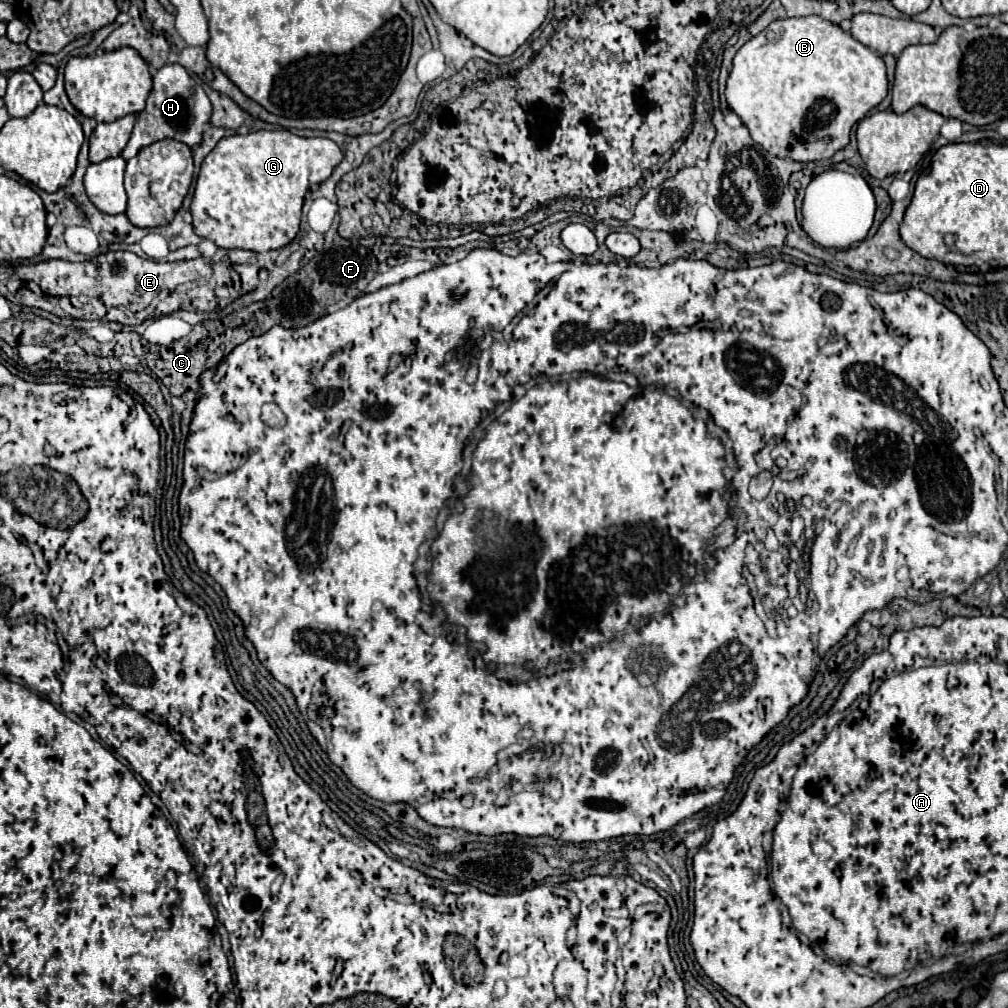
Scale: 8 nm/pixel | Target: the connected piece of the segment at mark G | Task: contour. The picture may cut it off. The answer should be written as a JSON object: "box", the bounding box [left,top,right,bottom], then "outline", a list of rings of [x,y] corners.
{"box":[191,130,341,252],"outline":[[[259,130],[245,136],[233,134],[217,142],[213,152],[203,160],[195,194],[191,202],[193,228],[201,238],[213,240],[219,248],[241,248],[251,252],[269,252],[279,250],[293,242],[299,232],[301,206],[307,190],[313,184],[325,182],[333,168],[341,162],[341,148],[329,138],[301,138],[289,130]]]}

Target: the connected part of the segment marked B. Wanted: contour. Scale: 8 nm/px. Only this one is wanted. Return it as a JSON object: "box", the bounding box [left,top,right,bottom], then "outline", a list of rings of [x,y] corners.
{"box":[725,16,889,162],"outline":[[[803,16],[803,18],[787,18],[787,20],[775,20],[771,22],[763,32],[759,32],[755,38],[751,38],[749,42],[745,42],[741,46],[741,50],[735,54],[733,58],[733,70],[727,78],[727,90],[725,90],[725,96],[727,96],[727,104],[729,108],[743,120],[743,124],[749,128],[751,132],[751,138],[761,144],[769,154],[773,156],[779,156],[779,158],[793,158],[797,162],[819,162],[819,160],[827,160],[827,158],[833,158],[835,152],[843,150],[847,144],[849,144],[849,138],[851,138],[851,128],[861,120],[865,118],[865,114],[875,108],[889,92],[889,80],[887,80],[887,68],[885,68],[885,62],[883,62],[883,56],[873,52],[871,48],[863,46],[861,42],[857,42],[851,34],[843,32],[839,24],[833,24],[829,20],[823,20],[821,16]]]}

